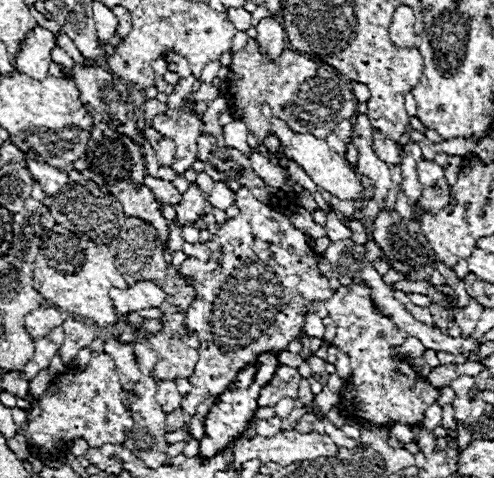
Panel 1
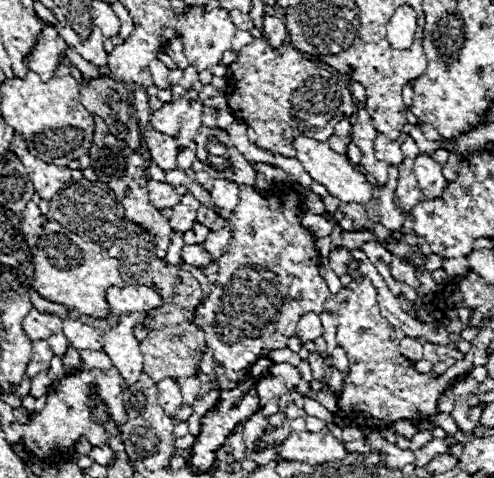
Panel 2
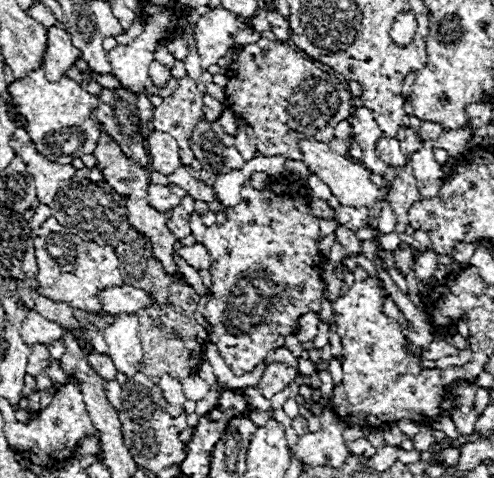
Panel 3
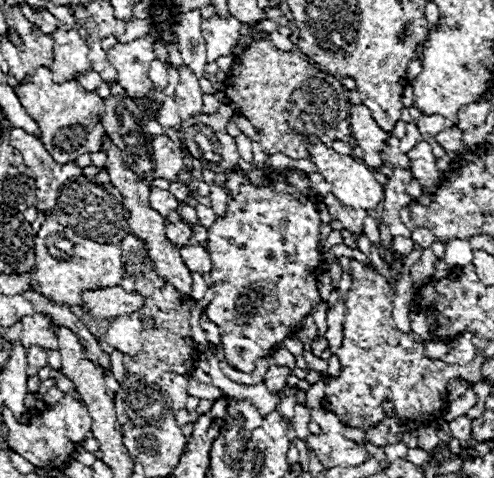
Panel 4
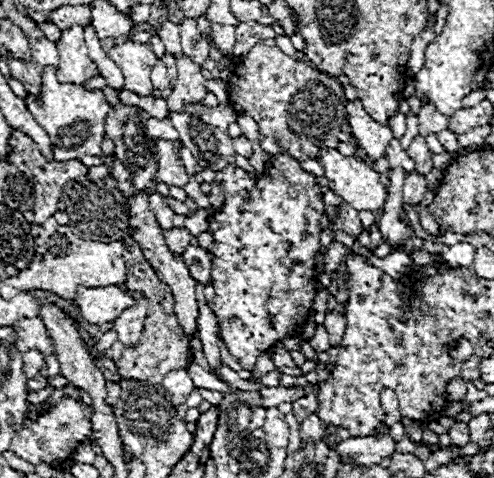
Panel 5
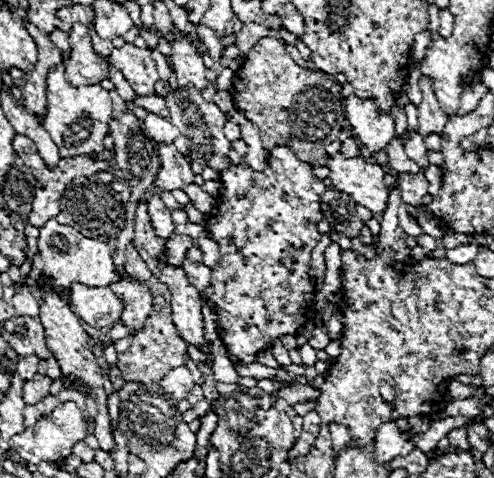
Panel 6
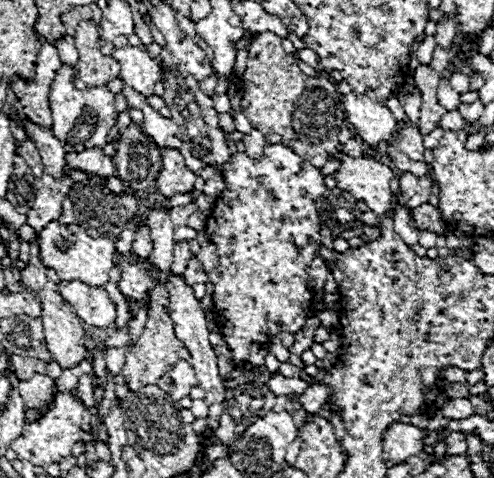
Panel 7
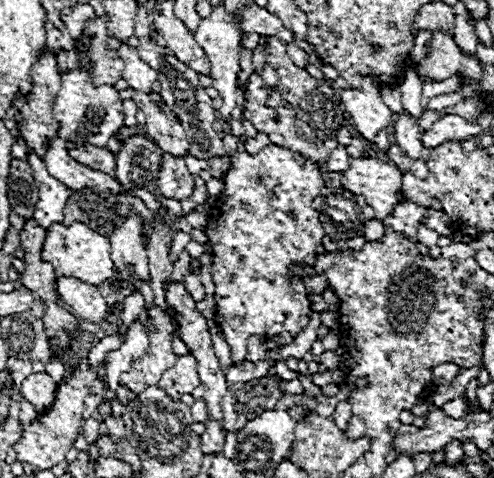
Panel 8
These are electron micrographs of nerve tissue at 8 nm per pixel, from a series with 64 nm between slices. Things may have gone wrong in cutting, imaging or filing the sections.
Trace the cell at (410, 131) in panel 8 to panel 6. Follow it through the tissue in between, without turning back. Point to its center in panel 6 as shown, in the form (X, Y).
(414, 147)

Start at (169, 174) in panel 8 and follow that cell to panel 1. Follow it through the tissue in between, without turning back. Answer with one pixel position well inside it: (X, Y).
(164, 149)

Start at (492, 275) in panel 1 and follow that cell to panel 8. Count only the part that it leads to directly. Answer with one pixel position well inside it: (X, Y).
(491, 263)

